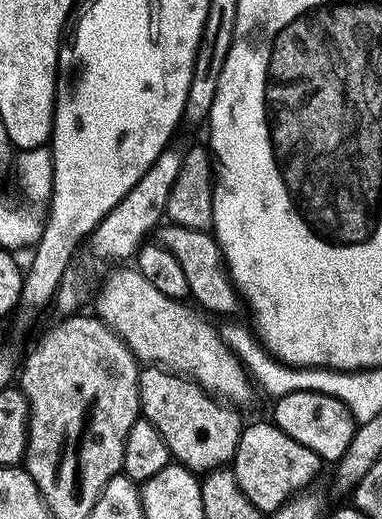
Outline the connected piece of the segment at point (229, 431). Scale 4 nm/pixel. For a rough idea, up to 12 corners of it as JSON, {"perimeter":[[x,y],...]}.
{"perimeter":[[140,369],[140,415],[191,472],[231,465],[233,405],[191,376]]}

